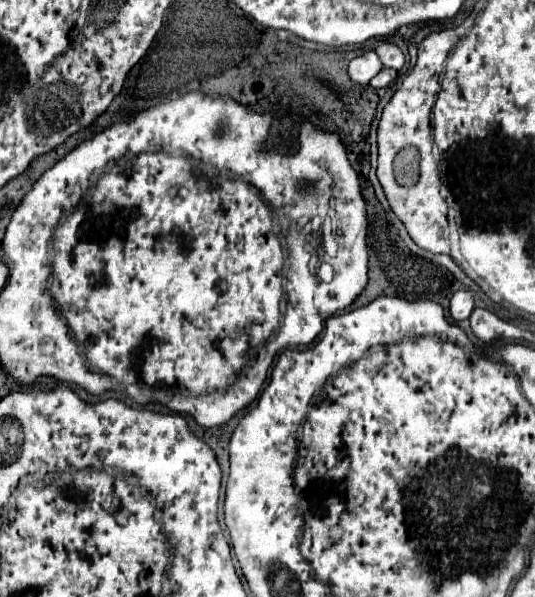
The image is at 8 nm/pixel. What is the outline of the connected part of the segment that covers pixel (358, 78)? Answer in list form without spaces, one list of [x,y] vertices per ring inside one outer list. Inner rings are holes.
[[[374,50],[362,54],[362,56],[356,56],[354,60],[350,60],[348,64],[348,76],[352,78],[352,82],[356,84],[368,84],[378,72],[382,70],[382,62],[378,58],[378,54]]]

